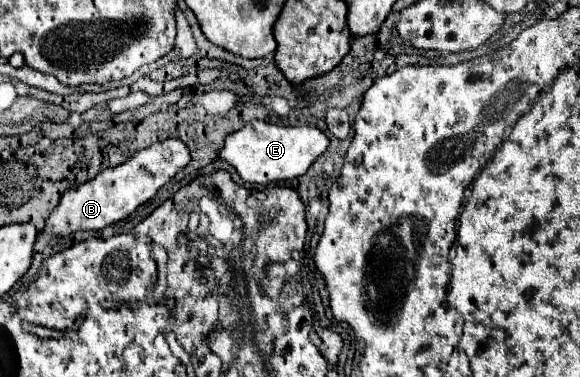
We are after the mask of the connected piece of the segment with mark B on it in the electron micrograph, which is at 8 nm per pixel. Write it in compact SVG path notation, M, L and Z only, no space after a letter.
M164 140L156 146L136 152L128 162L102 170L96 178L70 188L62 194L56 210L46 220L46 226L40 234L48 236L68 236L78 230L104 230L106 226L130 216L140 204L148 202L170 178L174 178L190 162L190 152L180 140Z

